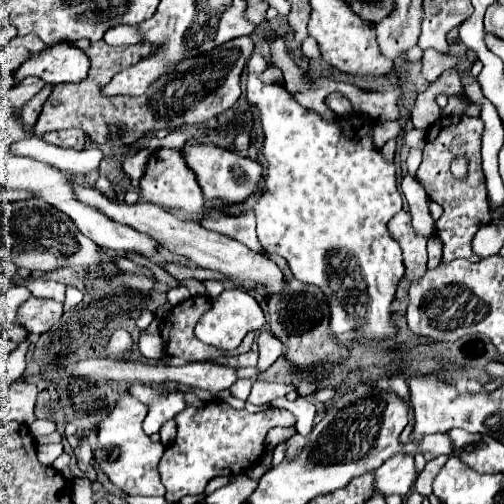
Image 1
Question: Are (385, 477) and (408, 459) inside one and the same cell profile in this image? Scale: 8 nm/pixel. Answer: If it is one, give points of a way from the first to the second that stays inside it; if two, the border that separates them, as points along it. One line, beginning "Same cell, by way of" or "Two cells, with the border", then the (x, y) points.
Same cell, by way of (391, 477)

